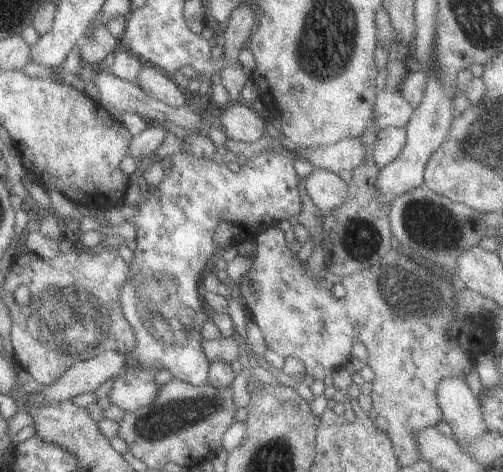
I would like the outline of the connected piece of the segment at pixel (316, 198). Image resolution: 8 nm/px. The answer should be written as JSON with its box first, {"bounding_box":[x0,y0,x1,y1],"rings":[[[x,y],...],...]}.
{"bounding_box":[304,168,348,214],"rings":[[[313,168],[304,180],[307,195],[322,214],[329,214],[345,200],[348,184],[326,169]]]}

